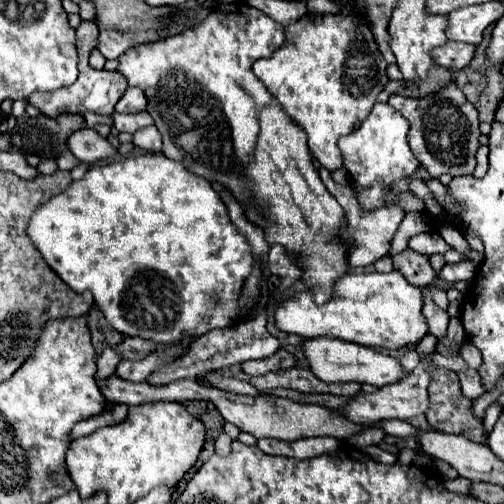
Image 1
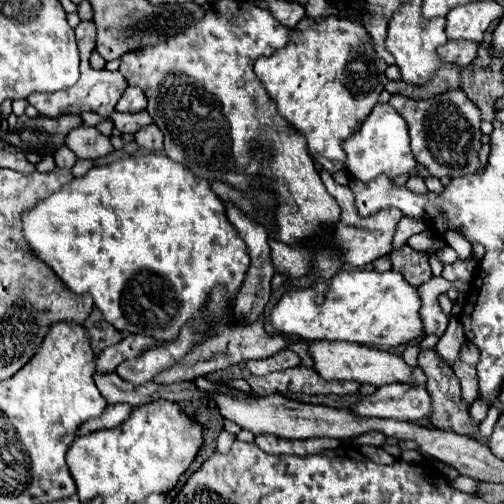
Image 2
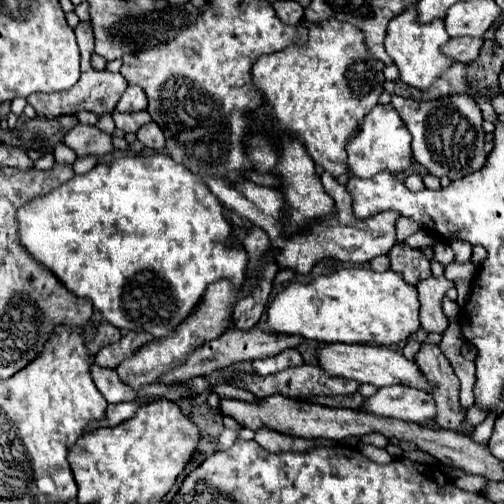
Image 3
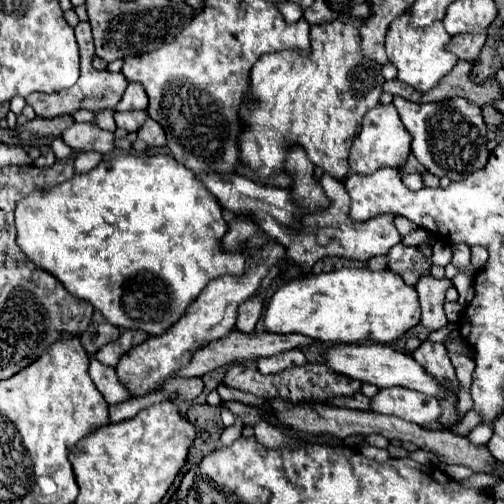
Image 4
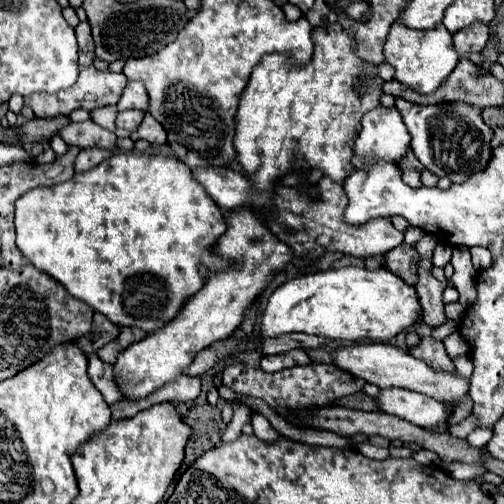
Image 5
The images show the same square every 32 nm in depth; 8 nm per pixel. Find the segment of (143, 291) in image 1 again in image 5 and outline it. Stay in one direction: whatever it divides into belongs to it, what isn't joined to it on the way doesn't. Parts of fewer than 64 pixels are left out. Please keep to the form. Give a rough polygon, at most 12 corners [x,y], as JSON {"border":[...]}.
{"border":[[122,152],[16,200],[16,244],[116,326],[202,288],[220,208]]}

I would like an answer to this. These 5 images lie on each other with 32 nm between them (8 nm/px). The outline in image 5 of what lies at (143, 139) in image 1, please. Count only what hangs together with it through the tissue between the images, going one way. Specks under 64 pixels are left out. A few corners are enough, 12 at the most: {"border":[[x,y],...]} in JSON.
{"border":[[146,112],[138,134],[148,142],[164,144],[164,128]]}

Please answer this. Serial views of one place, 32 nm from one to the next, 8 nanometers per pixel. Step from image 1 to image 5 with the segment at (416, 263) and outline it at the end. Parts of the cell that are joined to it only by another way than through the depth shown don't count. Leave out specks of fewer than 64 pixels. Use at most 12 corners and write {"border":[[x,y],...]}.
{"border":[[414,246],[386,254],[386,270],[414,286],[418,280]]}

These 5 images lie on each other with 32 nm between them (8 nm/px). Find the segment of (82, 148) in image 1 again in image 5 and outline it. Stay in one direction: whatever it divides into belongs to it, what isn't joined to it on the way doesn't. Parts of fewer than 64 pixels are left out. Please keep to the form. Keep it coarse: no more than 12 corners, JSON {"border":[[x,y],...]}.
{"border":[[92,120],[68,124],[60,132],[78,148],[114,148],[116,134]]}

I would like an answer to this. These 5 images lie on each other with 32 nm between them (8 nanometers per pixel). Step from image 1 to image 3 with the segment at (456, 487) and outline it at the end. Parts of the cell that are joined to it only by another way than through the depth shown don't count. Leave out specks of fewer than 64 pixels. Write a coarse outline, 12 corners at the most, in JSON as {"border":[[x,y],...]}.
{"border":[[464,476],[454,482],[458,488],[480,492],[488,484],[484,476]]}

